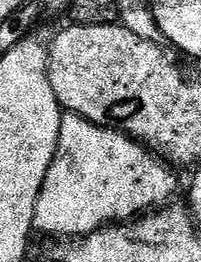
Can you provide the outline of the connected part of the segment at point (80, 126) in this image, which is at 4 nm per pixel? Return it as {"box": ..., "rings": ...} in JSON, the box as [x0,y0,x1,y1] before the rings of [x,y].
{"box":[34,112,176,239],"rings":[[[65,112],[60,119],[60,134],[50,171],[38,195],[34,229],[52,239],[75,239],[102,229],[105,225],[133,220],[137,215],[147,214],[157,207],[164,207],[176,193],[176,177],[167,161],[156,156],[153,150],[141,145],[125,133],[90,123],[77,113]]]}

